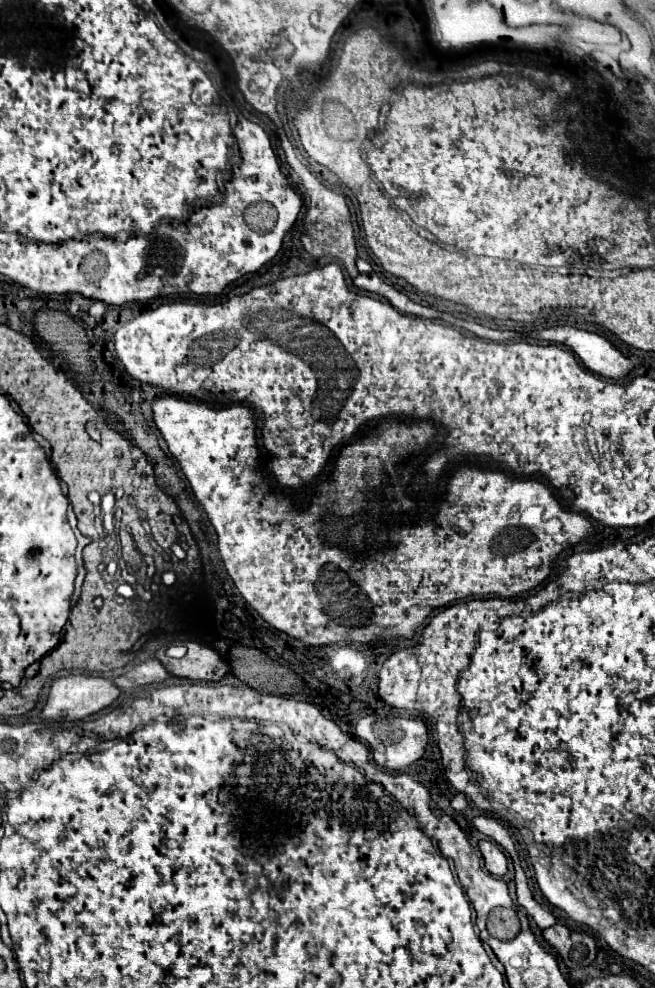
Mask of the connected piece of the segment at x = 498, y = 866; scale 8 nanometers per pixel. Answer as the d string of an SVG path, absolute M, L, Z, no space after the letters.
M480 841L480 851L484 857L484 865L492 875L502 877L506 873L506 857L500 847L492 841Z

